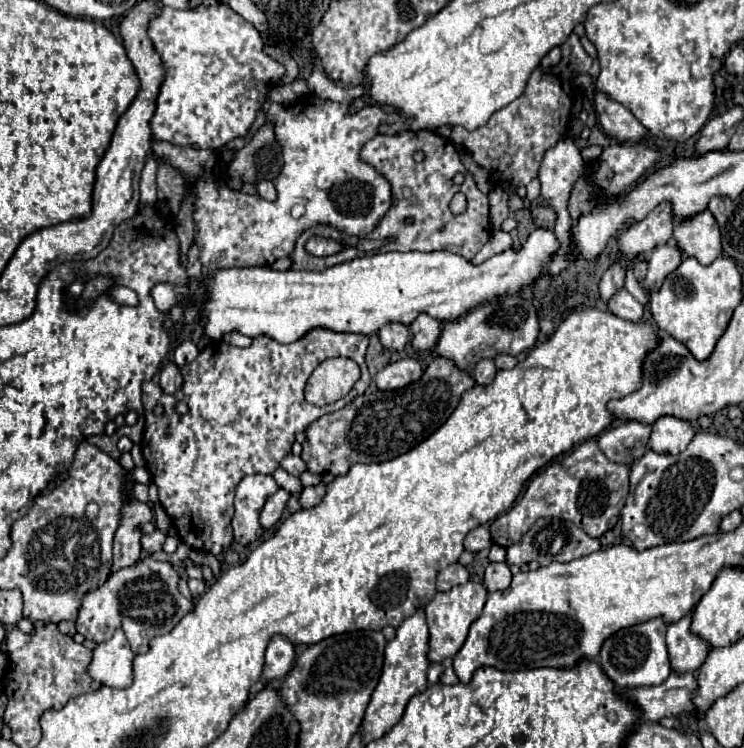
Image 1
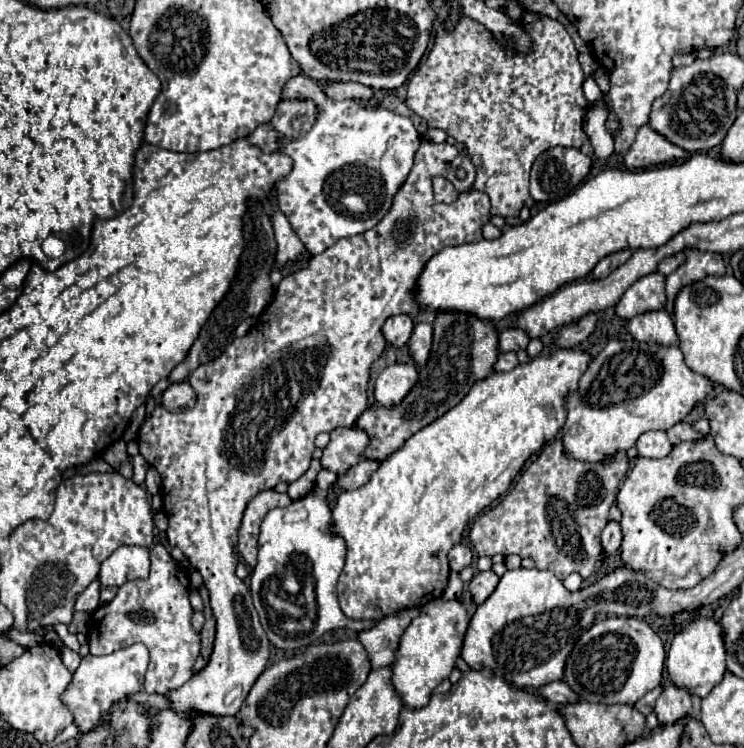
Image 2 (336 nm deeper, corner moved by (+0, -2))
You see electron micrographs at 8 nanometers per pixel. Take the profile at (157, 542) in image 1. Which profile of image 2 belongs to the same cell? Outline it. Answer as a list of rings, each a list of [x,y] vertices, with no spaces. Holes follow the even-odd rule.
[[[122,546],[112,556],[108,556],[102,562],[98,580],[100,588],[112,588],[112,586],[122,586],[126,580],[136,580],[136,578],[146,578],[150,570],[150,558],[148,558],[148,548],[142,546]]]

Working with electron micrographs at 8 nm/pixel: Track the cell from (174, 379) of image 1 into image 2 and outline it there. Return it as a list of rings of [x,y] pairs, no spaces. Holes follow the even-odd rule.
[[[188,382],[170,384],[162,394],[162,406],[168,412],[180,412],[184,408],[192,408],[196,404],[196,392]]]

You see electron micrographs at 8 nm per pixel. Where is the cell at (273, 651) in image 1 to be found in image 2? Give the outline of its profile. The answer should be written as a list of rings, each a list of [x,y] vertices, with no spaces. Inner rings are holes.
[[[320,470],[316,486],[308,496],[294,500],[286,508],[270,510],[260,524],[258,564],[250,576],[250,592],[268,640],[286,652],[316,644],[332,630],[348,628],[360,632],[383,619],[354,622],[346,618],[338,606],[336,582],[344,568],[346,542],[342,536],[332,534],[334,520],[326,496],[334,482],[336,474]]]

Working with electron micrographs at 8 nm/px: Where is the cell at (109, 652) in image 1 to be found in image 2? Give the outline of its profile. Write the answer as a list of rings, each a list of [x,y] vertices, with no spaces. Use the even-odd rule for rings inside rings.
[[[132,644],[108,656],[88,654],[86,658],[82,658],[80,666],[72,676],[72,682],[60,696],[60,700],[72,710],[74,724],[80,728],[80,732],[90,732],[92,728],[96,728],[102,714],[106,714],[118,700],[142,690],[146,666],[148,666],[148,648],[142,644]]]

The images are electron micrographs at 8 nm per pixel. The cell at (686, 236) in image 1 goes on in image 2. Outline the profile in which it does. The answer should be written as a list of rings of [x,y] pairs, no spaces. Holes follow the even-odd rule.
[[[688,250],[686,252],[686,264],[682,264],[676,272],[672,272],[666,278],[666,312],[674,312],[674,296],[692,282],[704,280],[706,276],[724,276],[726,264],[720,254],[714,252],[700,252],[700,250]]]

